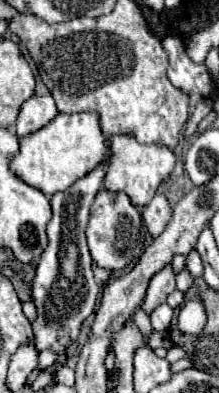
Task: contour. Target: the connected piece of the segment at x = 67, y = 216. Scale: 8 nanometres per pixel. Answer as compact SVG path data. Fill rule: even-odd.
M99 164L89 174L79 178L69 190L57 192L51 198L53 218L47 226L49 246L43 252L37 268L35 278L31 282L31 300L37 308L37 318L33 324L33 342L37 352L51 350L55 354L65 352L67 346L75 344L81 332L81 324L87 316L93 314L97 294L101 292L101 286L93 278L93 260L87 250L85 242L85 228L89 218L89 208L101 190L105 176L105 164Z

